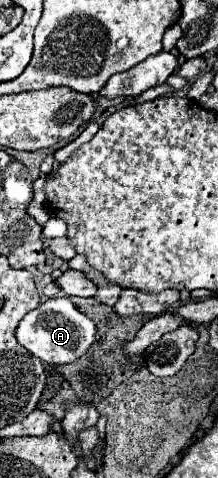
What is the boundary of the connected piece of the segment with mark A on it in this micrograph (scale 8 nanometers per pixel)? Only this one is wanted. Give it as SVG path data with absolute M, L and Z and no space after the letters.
M52 298L42 302L38 308L28 312L16 328L18 344L48 364L70 364L72 360L80 358L94 342L94 334L96 324L68 298Z

